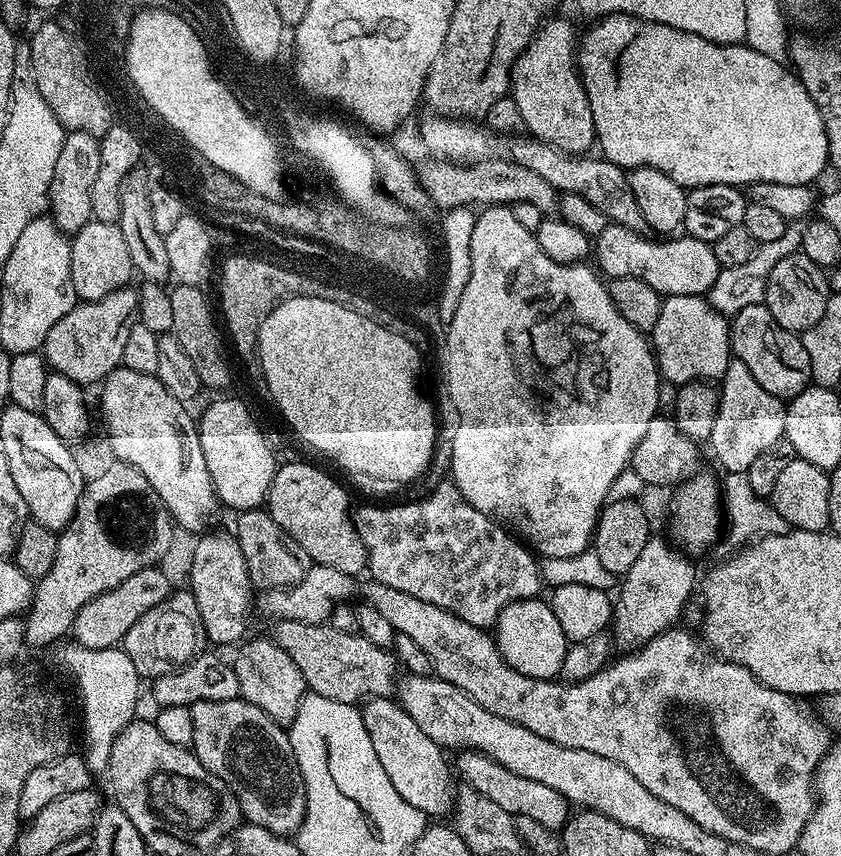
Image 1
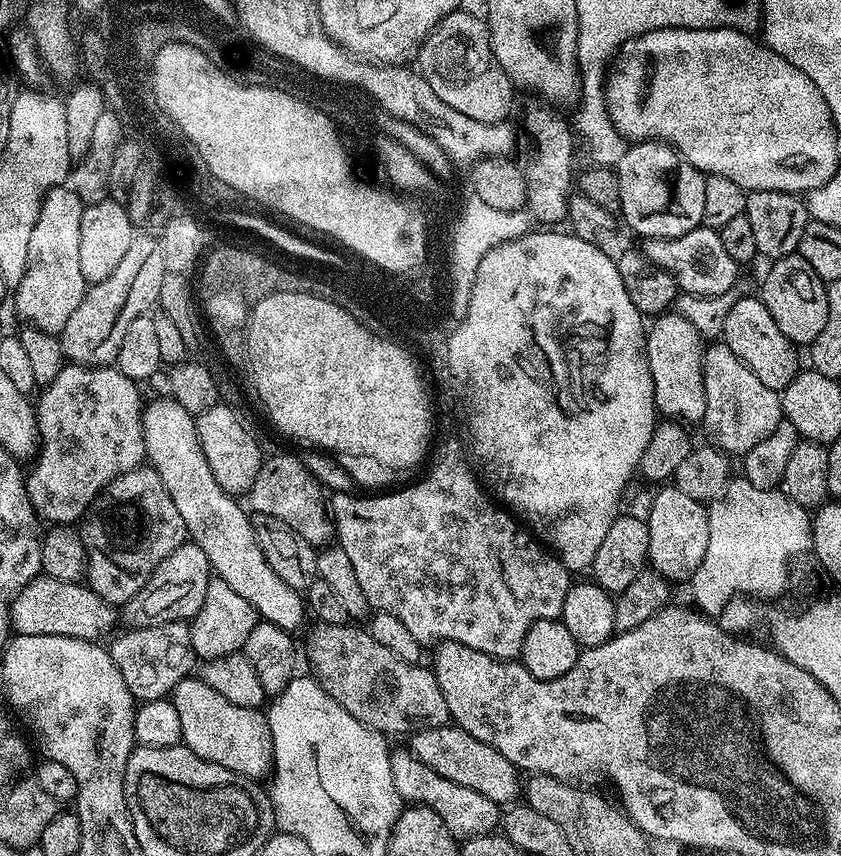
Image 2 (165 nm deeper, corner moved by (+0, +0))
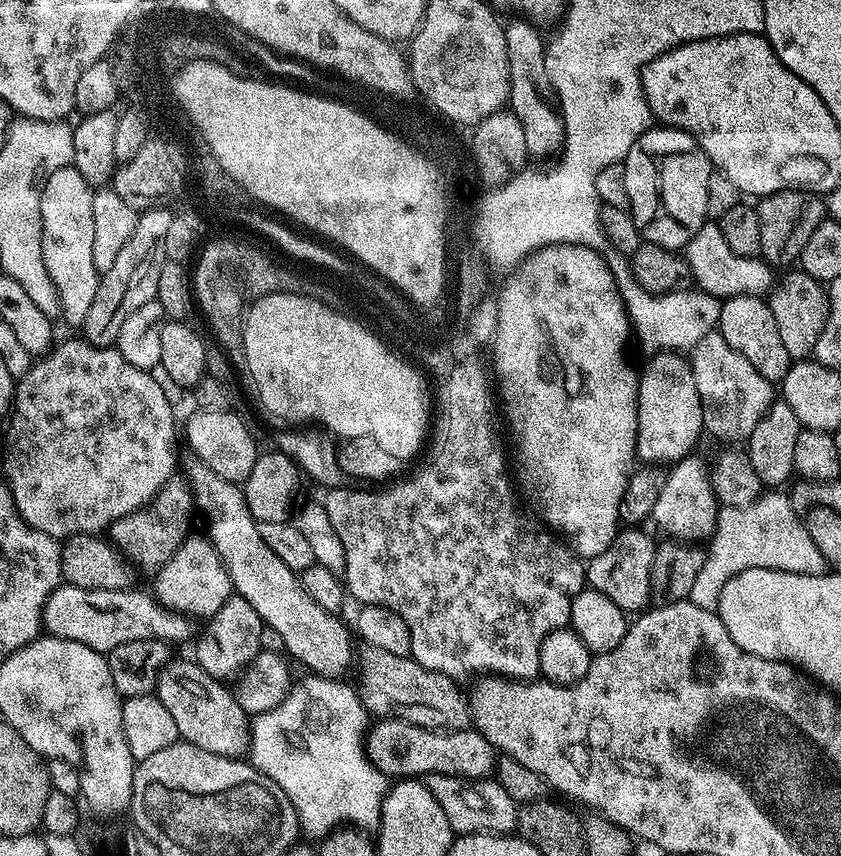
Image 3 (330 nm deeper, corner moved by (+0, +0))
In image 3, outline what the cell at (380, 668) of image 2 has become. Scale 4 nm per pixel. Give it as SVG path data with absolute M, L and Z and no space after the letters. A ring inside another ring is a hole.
M365 647L364 685L358 691L364 708L376 718L405 720L414 726L442 732L463 732L470 724L470 700L459 683L446 674L426 670L411 656Z

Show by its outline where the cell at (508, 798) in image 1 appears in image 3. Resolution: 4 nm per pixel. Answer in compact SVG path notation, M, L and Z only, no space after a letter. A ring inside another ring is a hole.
M391 718L377 719L362 741L369 763L389 778L423 778L433 772L459 776L465 781L482 780L493 775L498 755L491 742L478 731L442 732Z

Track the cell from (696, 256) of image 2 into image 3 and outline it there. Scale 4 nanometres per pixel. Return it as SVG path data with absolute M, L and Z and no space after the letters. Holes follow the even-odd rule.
M705 222L690 238L690 242L683 249L682 255L688 261L692 270L694 284L699 291L709 292L717 298L729 296L758 296L767 297L773 291L772 275L774 269L767 260L760 256L743 256L734 254L726 238L722 238L722 230L719 223Z

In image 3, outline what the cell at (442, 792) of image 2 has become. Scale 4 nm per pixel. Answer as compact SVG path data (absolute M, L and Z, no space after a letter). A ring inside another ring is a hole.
M431 772L429 776L423 777L422 782L430 790L430 794L434 794L438 806L442 806L442 814L446 814L446 822L450 822L453 833L512 834L517 831L517 802L510 798L510 794L506 794L506 790L502 790L502 786L494 778L469 780L465 784L459 776Z

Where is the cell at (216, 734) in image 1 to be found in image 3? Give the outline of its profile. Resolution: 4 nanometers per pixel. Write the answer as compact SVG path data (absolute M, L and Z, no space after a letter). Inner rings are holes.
M169 659L168 663L156 675L154 695L162 702L162 706L166 706L166 711L174 717L174 722L178 725L180 740L183 743L193 744L202 750L210 750L210 754L233 758L243 757L247 753L250 739L248 713L242 710L231 687L228 689L228 686L225 686L221 681L210 678L210 674L206 674L206 670L202 670L199 664L191 659L188 660Z

